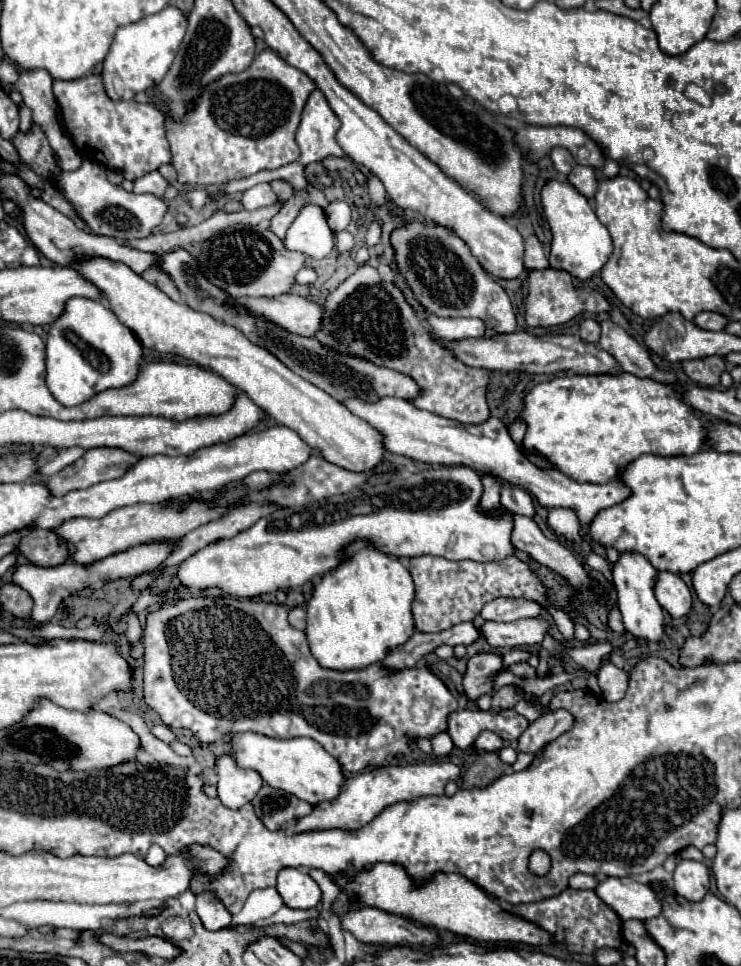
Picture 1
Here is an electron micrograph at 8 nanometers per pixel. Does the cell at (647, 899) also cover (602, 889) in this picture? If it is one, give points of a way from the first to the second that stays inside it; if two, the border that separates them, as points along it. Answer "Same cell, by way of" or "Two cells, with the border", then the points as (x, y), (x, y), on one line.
Same cell, by way of (624, 890)

